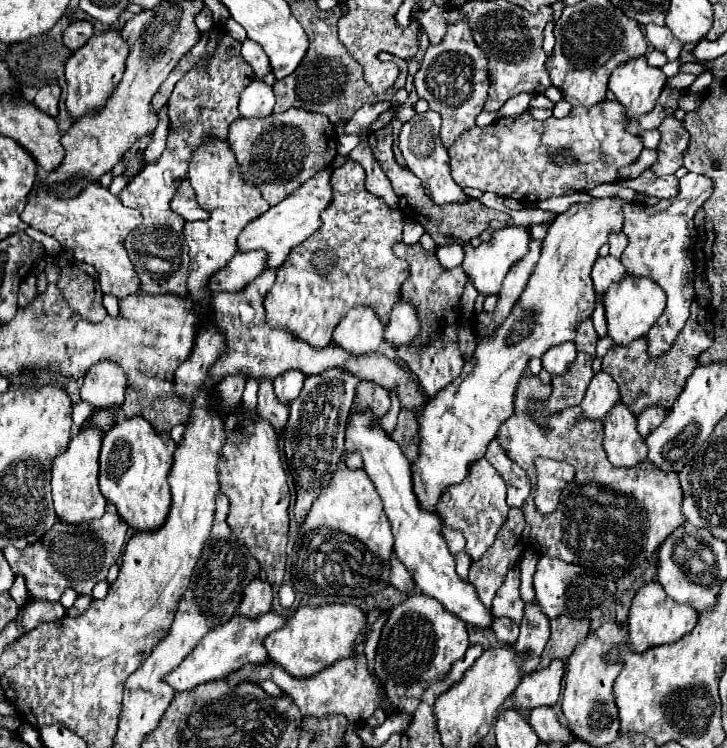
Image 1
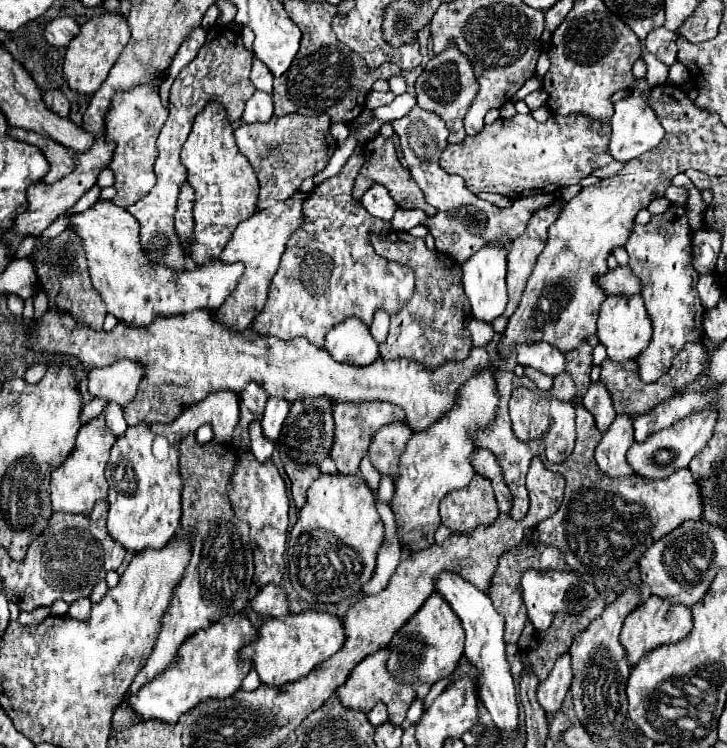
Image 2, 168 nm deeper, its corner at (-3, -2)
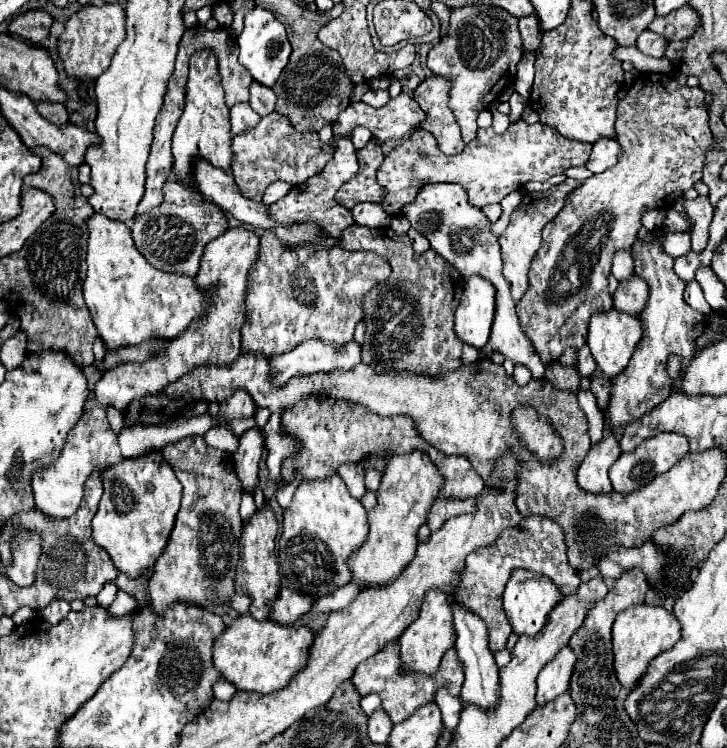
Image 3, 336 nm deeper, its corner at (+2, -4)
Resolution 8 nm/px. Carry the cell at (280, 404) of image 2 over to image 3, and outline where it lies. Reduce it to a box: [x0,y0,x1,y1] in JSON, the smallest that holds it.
[233,428,263,492]

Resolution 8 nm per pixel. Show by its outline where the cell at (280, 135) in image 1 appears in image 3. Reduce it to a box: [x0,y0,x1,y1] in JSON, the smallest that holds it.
[231,112,333,202]

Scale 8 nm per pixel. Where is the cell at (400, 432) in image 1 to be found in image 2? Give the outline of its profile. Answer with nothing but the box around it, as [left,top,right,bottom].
[368,422,414,476]

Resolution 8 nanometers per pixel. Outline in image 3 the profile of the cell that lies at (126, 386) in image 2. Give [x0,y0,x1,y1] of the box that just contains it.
[95,228,259,412]

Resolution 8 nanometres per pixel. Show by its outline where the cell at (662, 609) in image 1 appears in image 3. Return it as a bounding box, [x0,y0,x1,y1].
[613,604,681,690]

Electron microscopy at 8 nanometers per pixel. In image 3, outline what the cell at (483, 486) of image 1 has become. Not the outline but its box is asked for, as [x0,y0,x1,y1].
[427,498,475,532]

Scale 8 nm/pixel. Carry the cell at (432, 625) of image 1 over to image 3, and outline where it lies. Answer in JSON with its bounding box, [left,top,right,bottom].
[399,590,453,674]

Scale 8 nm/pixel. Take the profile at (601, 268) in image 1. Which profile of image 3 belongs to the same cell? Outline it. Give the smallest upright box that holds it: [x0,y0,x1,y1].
[613,276,649,316]

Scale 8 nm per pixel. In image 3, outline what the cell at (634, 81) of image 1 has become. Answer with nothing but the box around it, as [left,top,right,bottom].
[587,138,619,174]

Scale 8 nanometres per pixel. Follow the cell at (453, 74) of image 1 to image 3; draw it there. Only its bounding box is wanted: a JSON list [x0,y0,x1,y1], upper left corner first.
[415,76,463,154]

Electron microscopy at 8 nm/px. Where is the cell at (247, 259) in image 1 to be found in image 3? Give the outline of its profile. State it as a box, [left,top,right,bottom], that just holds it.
[83,214,211,352]

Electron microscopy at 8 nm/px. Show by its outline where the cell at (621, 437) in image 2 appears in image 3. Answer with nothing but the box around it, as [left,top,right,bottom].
[577,432,621,494]

